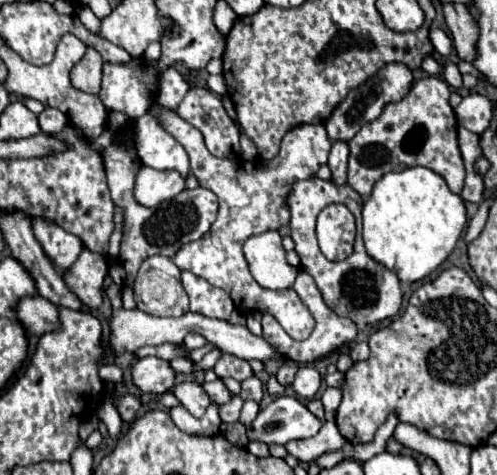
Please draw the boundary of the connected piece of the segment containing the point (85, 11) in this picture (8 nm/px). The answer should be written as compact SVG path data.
M81 5L79 7L79 11L77 11L77 17L81 19L81 23L89 29L89 31L93 31L93 33L99 33L99 19L95 17L95 13L87 7L87 5Z

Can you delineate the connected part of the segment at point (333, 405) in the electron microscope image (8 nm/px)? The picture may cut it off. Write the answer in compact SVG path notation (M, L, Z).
M327 387L321 395L321 401L325 407L325 421L335 421L335 413L337 413L337 407L341 403L341 389Z

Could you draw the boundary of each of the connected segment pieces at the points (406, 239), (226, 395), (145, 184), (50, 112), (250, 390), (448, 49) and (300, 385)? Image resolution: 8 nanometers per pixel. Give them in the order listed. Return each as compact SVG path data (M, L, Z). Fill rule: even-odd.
M409 167L383 175L363 205L363 241L367 253L397 273L399 281L419 281L453 251L467 225L465 203L449 191L445 179L427 167Z
M221 379L213 381L213 383L203 383L203 389L207 391L207 395L211 397L213 403L217 405L223 405L223 403L229 403L233 399L233 393L225 387L225 383Z
M141 167L135 181L135 199L145 207L155 207L179 195L185 189L185 177L177 171L159 171L151 167Z
M45 107L45 109L39 113L39 125L41 125L43 133L53 133L53 135L57 135L67 123L69 123L67 117L65 117L59 109Z
M249 377L243 381L243 399L255 399L255 401L261 401L265 389L263 389L263 383L257 379L257 377Z
M433 29L433 31L431 31L431 43L433 43L435 51L441 53L441 55L445 55L445 57L453 53L453 43L451 43L449 35L443 33L441 29Z
M311 365L301 367L297 371L297 375L295 375L293 389L295 389L295 393L299 397L313 399L319 393L319 389L321 389L321 375L319 375L319 371L315 367L311 367Z

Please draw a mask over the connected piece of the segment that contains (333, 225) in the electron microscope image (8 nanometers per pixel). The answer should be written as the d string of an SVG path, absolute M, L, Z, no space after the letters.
M329 205L316 221L318 245L327 259L339 261L347 258L354 248L355 219L345 205Z

